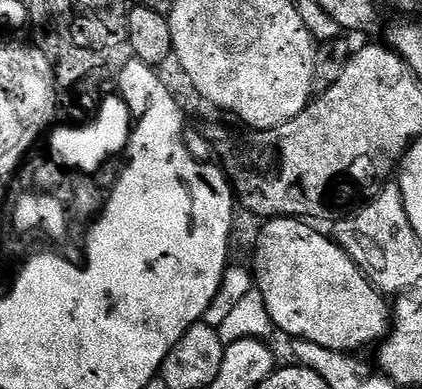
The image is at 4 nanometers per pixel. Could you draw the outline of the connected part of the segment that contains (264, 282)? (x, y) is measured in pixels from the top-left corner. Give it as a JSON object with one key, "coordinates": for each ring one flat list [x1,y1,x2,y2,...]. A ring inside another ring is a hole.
{"coordinates":[[271,217,263,225,266,226,254,241,252,269,256,274,256,288,260,295,264,295,264,307,268,307,268,315,272,315,272,323,279,334,287,333,287,338,316,343,337,353,348,354,365,345,377,346,385,338,392,324,391,306,337,240,317,233,313,224,296,217]]}

